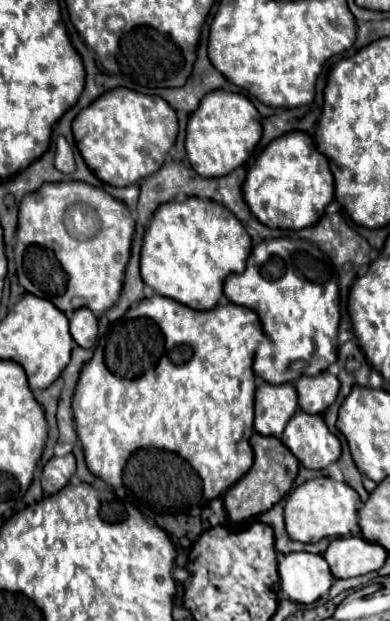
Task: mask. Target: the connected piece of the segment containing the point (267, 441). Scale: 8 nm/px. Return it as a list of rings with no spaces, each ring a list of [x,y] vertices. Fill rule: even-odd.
[[[253,432],[249,442],[255,452],[255,462],[253,462],[251,470],[237,484],[233,484],[233,488],[229,488],[223,496],[225,510],[233,522],[243,522],[251,516],[257,516],[257,514],[273,508],[291,490],[293,480],[299,470],[299,460],[289,452],[289,448],[279,438],[261,436],[261,434]]]

